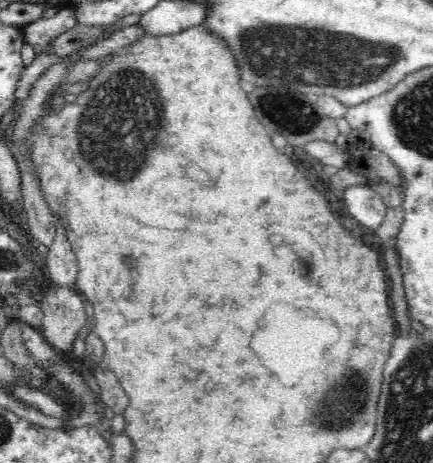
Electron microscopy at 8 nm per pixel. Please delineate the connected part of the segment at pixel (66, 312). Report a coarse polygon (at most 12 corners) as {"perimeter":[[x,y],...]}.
{"perimeter":[[48,285],[40,332],[58,353],[73,350],[88,316],[75,289]]}

